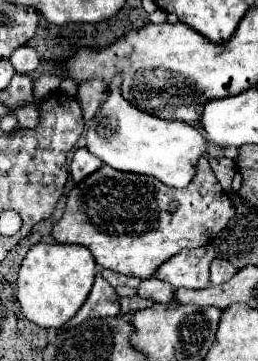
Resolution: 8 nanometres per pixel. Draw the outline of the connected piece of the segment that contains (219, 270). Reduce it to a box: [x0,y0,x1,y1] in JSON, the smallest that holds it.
[211,258,237,284]

